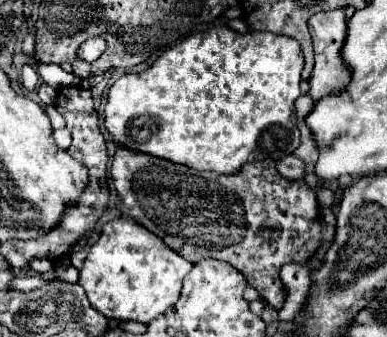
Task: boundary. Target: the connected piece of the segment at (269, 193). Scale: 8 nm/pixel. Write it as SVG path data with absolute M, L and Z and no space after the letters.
M119 145L113 157L111 177L121 197L119 209L123 215L133 217L191 263L201 259L219 259L231 263L247 277L247 283L261 293L261 299L277 310L285 302L283 283L279 279L281 267L289 261L305 263L321 243L321 223L315 193L305 185L303 179L291 181L281 177L275 169L275 161L245 163L243 169L233 175L219 175L211 171L197 171L167 159L157 159L153 155Z

